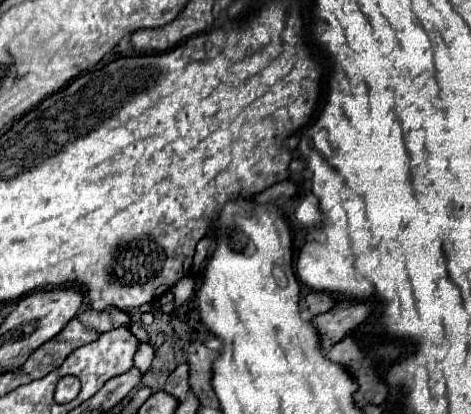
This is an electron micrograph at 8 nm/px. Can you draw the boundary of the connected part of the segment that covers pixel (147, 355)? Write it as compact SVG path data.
M141 342L141 344L139 344L139 350L135 352L133 366L135 366L141 374L145 374L145 372L149 370L151 362L153 362L153 348L151 348L147 342Z

